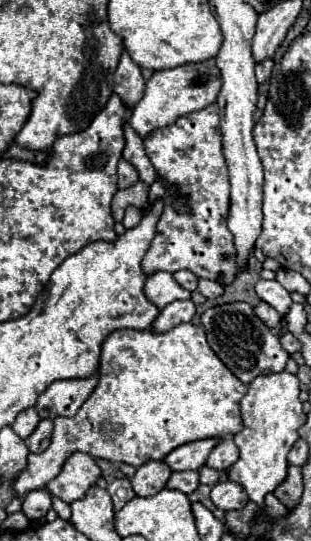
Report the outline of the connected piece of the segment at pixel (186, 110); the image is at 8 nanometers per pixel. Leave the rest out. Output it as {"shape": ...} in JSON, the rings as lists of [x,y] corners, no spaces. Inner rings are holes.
{"shape":[[[189,64],[189,66],[181,66],[181,68],[173,68],[173,70],[163,70],[163,72],[155,72],[149,80],[147,80],[147,88],[145,88],[145,96],[141,98],[141,102],[135,106],[133,116],[129,120],[129,126],[141,136],[141,138],[149,138],[153,130],[157,128],[165,128],[169,124],[173,124],[177,118],[203,110],[205,106],[215,102],[219,90],[219,72],[213,64]],[[197,74],[207,74],[209,80],[203,84],[197,84]]]}

